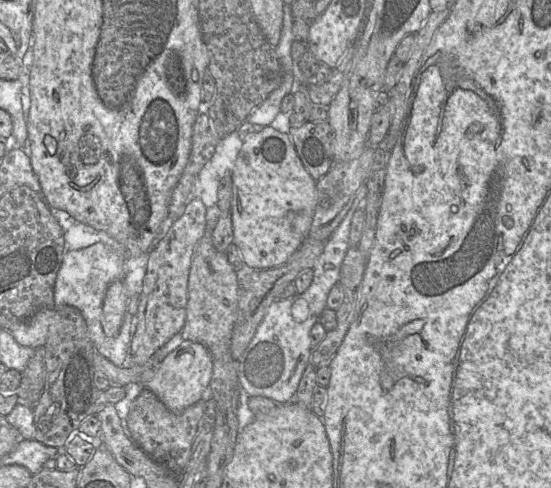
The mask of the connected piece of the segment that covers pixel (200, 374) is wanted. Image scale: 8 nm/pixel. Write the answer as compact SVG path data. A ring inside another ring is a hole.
M184 340L169 353L156 369L154 377L144 385L173 413L181 413L200 401L208 392L213 371L212 356L205 345Z

